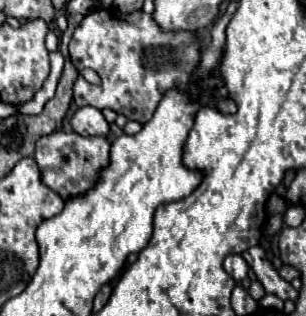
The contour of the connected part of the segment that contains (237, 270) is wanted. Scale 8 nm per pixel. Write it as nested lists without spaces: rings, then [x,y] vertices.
[[[235,253],[225,257],[223,267],[235,281],[241,281],[243,277],[247,277],[247,271],[249,271],[249,265],[245,263],[245,259],[241,255],[235,255]]]

